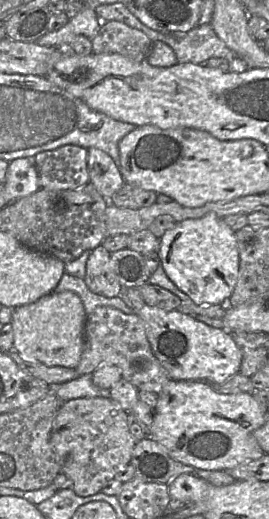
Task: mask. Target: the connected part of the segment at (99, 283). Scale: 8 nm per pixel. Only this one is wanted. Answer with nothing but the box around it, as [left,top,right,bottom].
[84,244,122,298]

